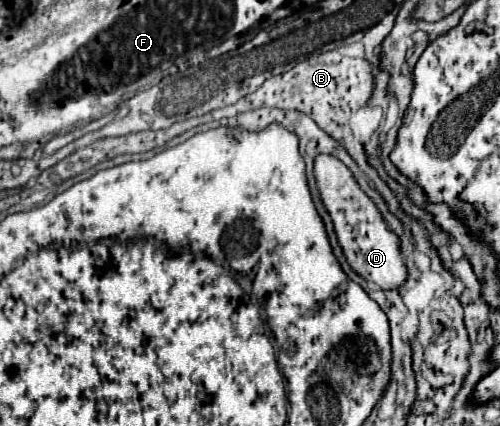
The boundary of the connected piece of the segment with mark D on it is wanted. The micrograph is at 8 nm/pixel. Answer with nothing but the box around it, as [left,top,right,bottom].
[314,154,408,290]

